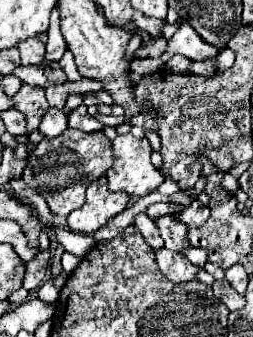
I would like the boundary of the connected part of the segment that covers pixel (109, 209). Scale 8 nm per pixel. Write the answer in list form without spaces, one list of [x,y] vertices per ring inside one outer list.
[[[101,176],[87,188],[87,202],[67,216],[69,228],[81,234],[93,234],[103,228],[109,218],[123,212],[129,204],[127,192],[109,192],[107,178]]]

